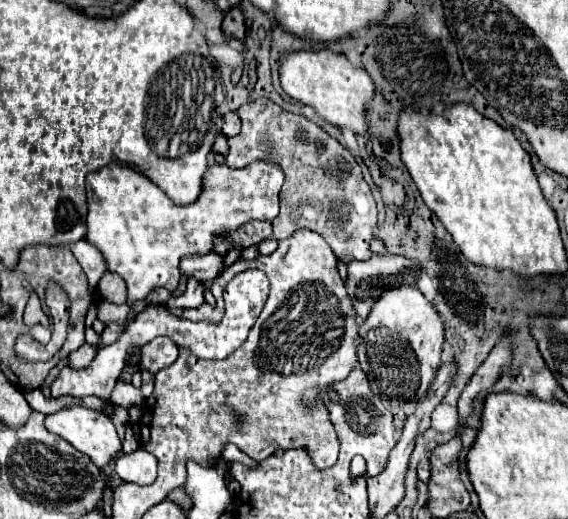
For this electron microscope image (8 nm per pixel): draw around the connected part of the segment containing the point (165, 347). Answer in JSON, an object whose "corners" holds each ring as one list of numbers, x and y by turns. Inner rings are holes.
{"corners":[[159,337,145,347,141,347,141,369,157,373,163,367,169,367,177,359,177,345,167,337]]}

